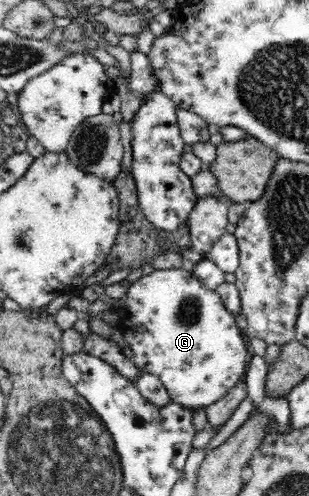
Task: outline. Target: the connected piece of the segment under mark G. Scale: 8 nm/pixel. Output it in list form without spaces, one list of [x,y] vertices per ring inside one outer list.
[[[181,268],[155,269],[128,286],[123,304],[128,315],[124,318],[127,326],[122,333],[133,351],[132,361],[137,368],[157,376],[171,401],[183,404],[187,409],[206,408],[225,397],[232,386],[244,377],[251,354],[245,335],[237,327],[233,313],[223,307],[216,291],[204,287],[191,272]]]

